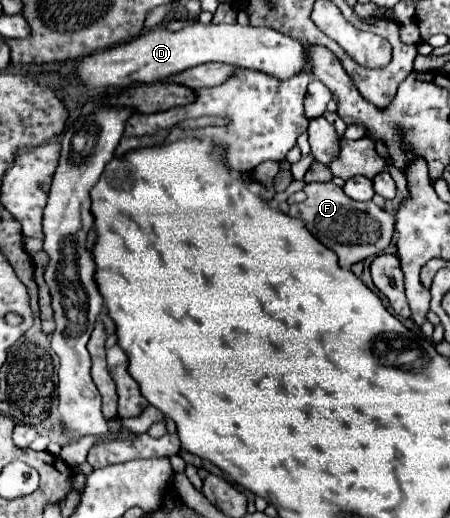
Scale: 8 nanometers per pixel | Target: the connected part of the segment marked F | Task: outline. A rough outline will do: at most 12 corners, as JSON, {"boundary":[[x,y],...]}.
{"boundary":[[332,182],[306,184],[290,216],[338,254],[340,266],[378,256],[396,218],[354,202]]}

